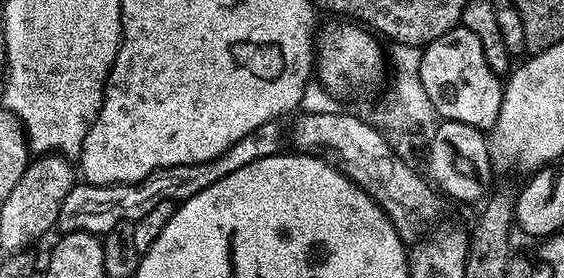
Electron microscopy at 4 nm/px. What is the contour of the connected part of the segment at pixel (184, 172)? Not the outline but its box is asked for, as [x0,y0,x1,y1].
[57,120,282,234]

